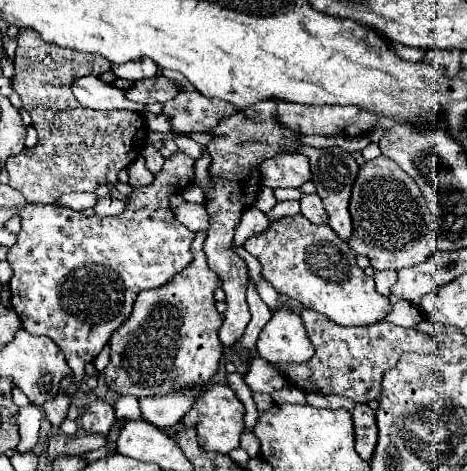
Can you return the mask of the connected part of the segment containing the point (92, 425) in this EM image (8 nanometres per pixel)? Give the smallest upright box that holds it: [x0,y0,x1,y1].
[80,399,114,433]

